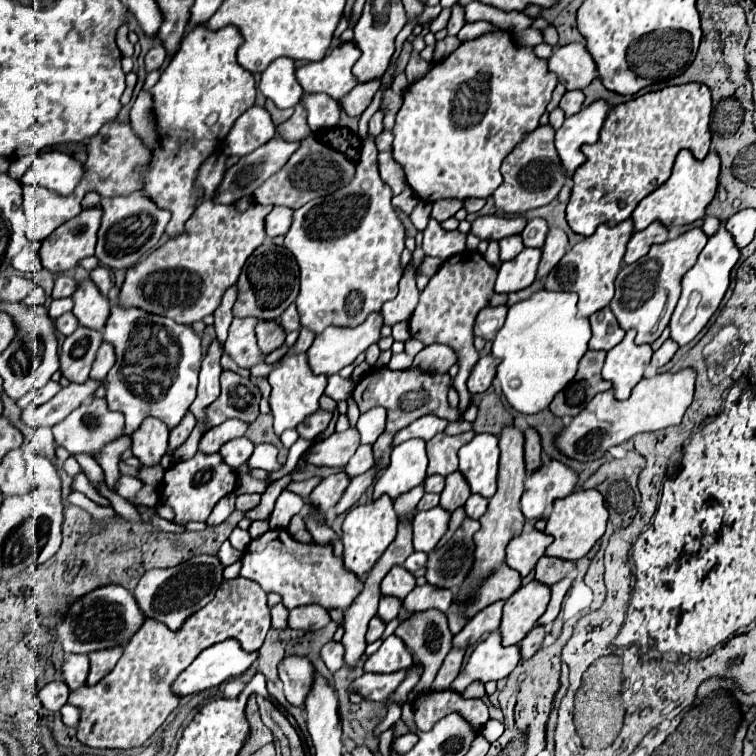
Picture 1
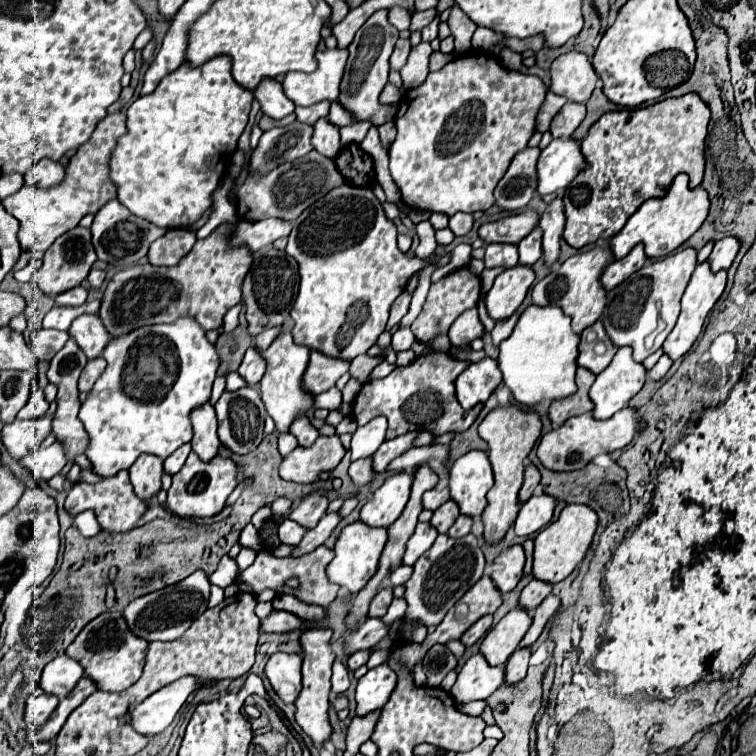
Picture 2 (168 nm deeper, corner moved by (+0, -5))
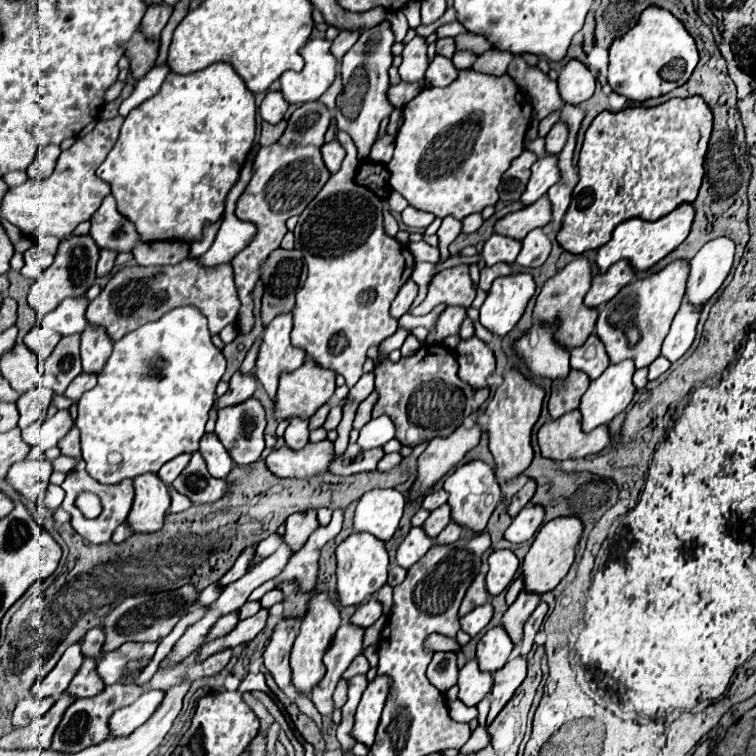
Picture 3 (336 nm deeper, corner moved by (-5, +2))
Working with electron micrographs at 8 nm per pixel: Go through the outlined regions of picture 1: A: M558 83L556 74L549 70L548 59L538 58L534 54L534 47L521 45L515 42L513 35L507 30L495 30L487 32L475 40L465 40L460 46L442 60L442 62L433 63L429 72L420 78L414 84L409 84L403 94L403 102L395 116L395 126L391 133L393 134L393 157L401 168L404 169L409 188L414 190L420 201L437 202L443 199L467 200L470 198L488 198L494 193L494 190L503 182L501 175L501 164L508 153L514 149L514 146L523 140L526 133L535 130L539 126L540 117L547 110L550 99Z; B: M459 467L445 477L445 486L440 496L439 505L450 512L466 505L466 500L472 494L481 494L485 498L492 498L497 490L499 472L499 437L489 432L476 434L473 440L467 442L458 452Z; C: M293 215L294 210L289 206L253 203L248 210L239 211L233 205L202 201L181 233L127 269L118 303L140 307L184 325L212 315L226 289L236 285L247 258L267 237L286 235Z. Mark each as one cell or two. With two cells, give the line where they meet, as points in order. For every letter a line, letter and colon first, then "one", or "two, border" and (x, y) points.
A: one
B: two, border (459, 468), (466, 481), (472, 493)
C: two, border (275, 206), (267, 214), (264, 222), (265, 234), (267, 236)

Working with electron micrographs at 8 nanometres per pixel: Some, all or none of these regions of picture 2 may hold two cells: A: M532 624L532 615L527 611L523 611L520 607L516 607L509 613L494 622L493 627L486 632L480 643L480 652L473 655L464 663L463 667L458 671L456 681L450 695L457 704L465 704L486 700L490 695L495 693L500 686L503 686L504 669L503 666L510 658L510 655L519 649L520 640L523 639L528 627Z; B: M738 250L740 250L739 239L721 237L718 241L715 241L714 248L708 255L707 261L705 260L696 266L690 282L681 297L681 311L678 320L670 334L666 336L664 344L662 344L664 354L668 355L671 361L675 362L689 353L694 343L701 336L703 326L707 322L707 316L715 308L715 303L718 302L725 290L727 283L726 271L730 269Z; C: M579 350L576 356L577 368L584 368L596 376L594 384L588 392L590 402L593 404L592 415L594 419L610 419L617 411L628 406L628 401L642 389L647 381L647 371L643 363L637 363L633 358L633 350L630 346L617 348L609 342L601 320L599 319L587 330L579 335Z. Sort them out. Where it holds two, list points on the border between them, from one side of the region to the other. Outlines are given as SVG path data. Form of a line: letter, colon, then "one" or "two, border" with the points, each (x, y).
A: two, border (479, 652), (490, 666), (502, 666)
B: two, border (707, 261), (709, 269), (713, 273), (721, 269), (725, 272)
C: two, border (618, 348), (607, 367), (596, 376)

